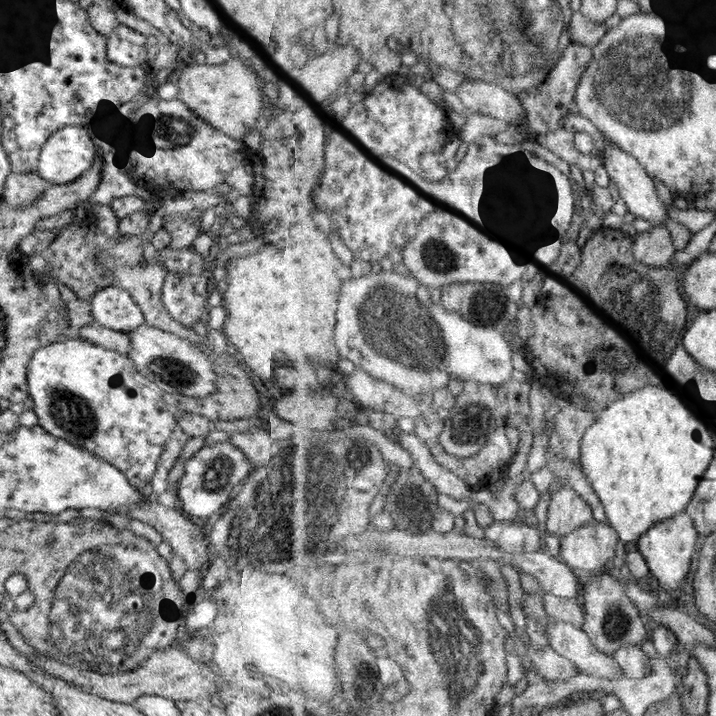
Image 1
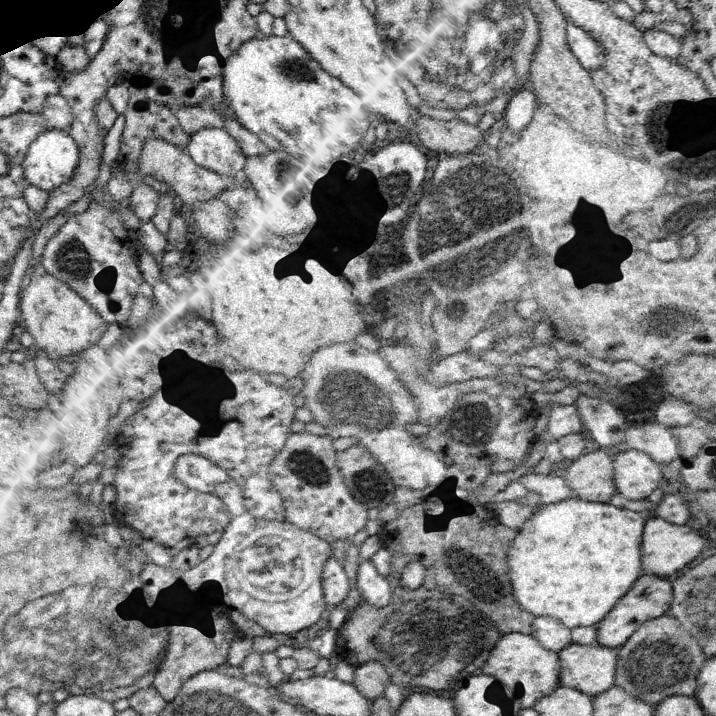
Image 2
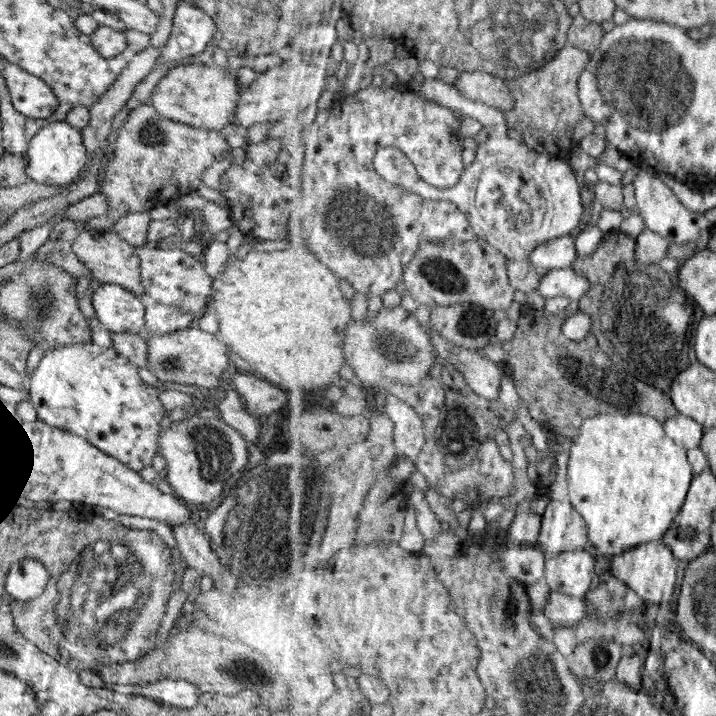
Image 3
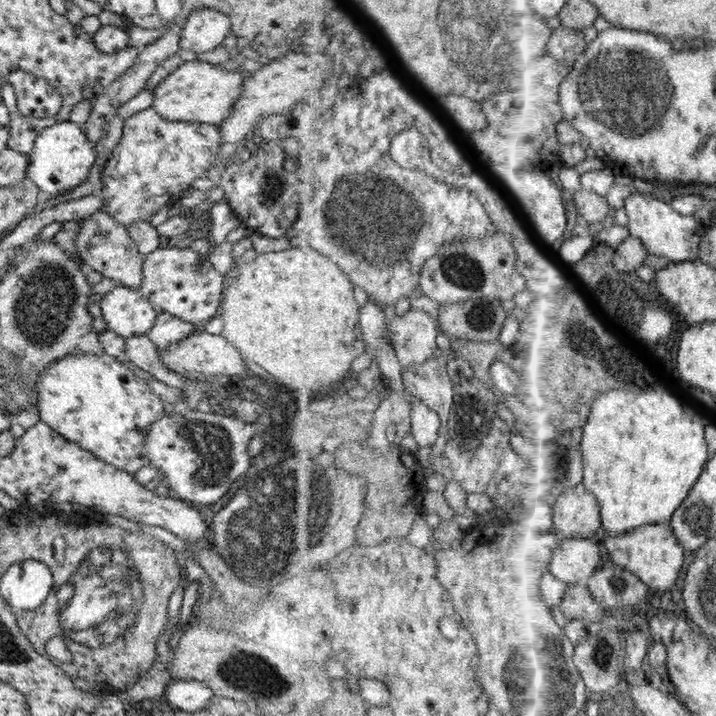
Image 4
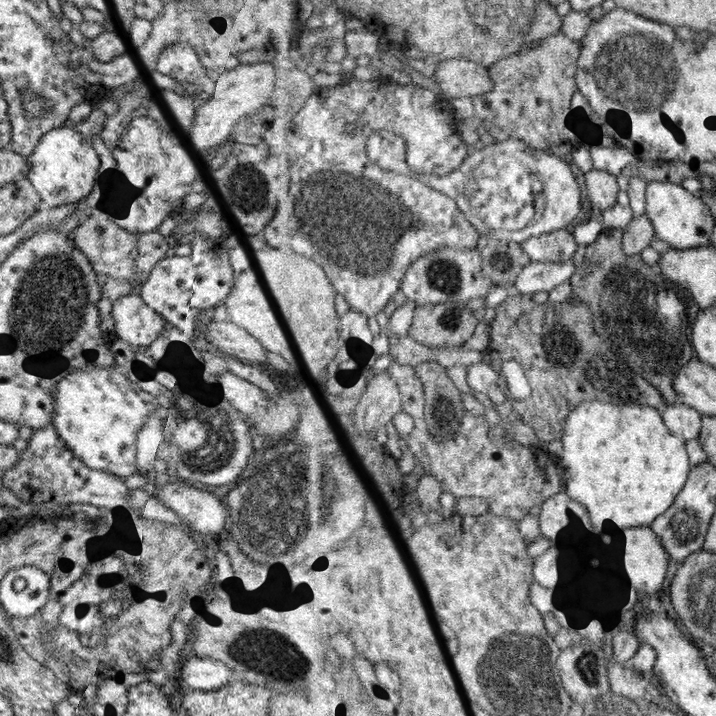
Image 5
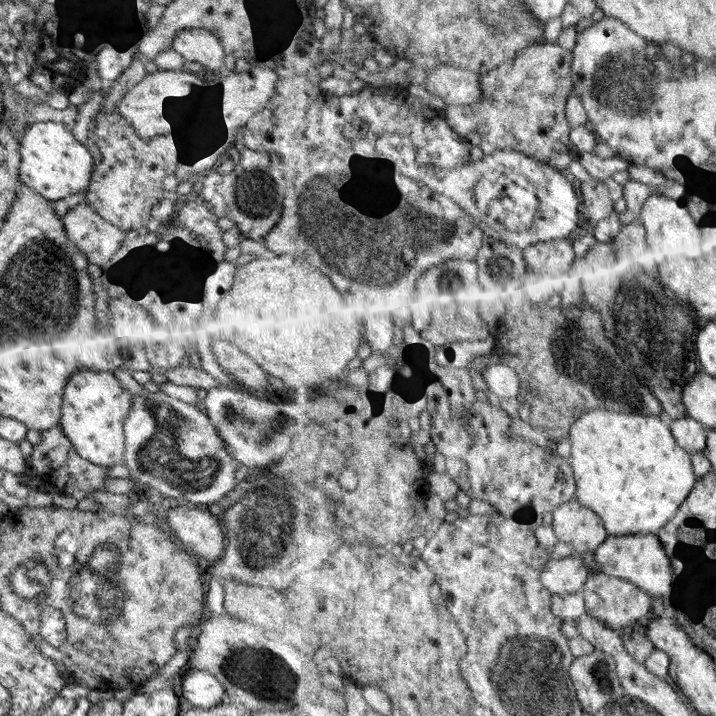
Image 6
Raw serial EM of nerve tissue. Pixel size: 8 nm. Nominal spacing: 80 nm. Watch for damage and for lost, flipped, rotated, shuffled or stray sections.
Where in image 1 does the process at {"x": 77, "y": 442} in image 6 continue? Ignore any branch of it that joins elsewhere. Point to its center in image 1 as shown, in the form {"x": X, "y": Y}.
{"x": 85, "y": 394}

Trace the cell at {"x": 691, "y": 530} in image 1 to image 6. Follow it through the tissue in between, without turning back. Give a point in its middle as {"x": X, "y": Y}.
{"x": 643, "y": 559}

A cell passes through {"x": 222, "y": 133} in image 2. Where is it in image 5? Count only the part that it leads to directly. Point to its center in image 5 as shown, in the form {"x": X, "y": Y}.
{"x": 133, "y": 322}

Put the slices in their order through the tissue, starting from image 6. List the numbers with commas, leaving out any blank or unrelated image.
6, 5, 4, 3, 2, 1

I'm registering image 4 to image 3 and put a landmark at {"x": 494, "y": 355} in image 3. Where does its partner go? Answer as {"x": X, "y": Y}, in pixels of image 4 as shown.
{"x": 508, "y": 348}

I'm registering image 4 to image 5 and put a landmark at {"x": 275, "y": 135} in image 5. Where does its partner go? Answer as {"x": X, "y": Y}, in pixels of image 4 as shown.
{"x": 302, "y": 132}

